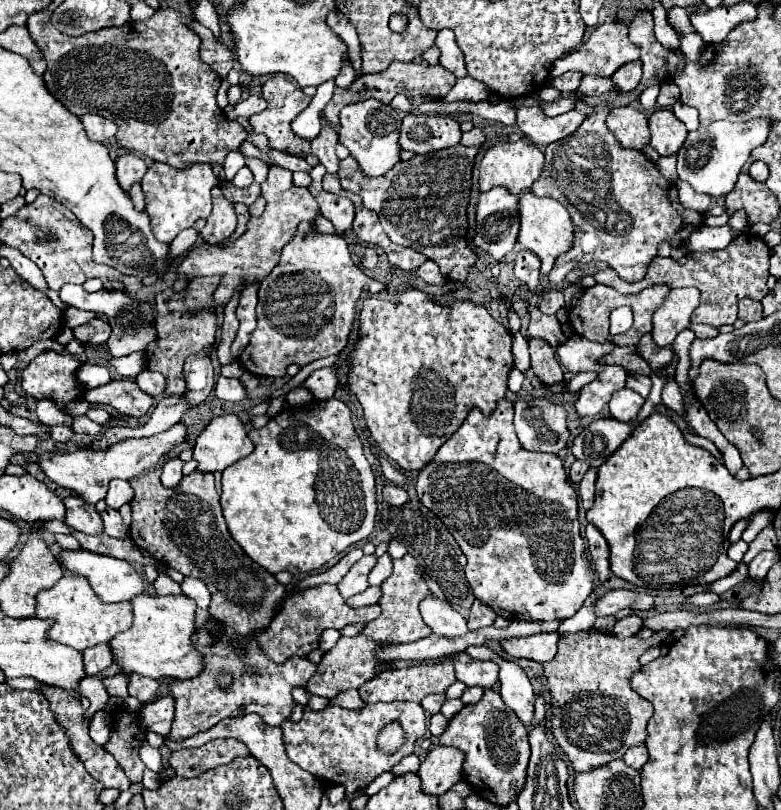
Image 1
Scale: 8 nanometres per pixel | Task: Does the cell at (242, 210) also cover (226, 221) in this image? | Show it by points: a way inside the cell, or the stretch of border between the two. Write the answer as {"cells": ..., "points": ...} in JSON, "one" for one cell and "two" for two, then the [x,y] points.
{"cells":"two","points":[[220,244],[220,242],[223,242],[225,239],[228,239],[237,228],[237,216],[234,210],[234,204]]}

